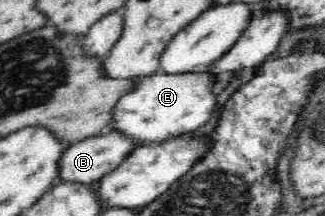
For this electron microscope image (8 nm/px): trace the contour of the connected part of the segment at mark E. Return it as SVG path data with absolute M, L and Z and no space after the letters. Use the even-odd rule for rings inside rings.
M207 72L174 75L155 73L136 79L132 90L117 100L107 131L117 131L123 137L133 139L135 146L162 143L203 126L215 112L215 96L213 77Z

